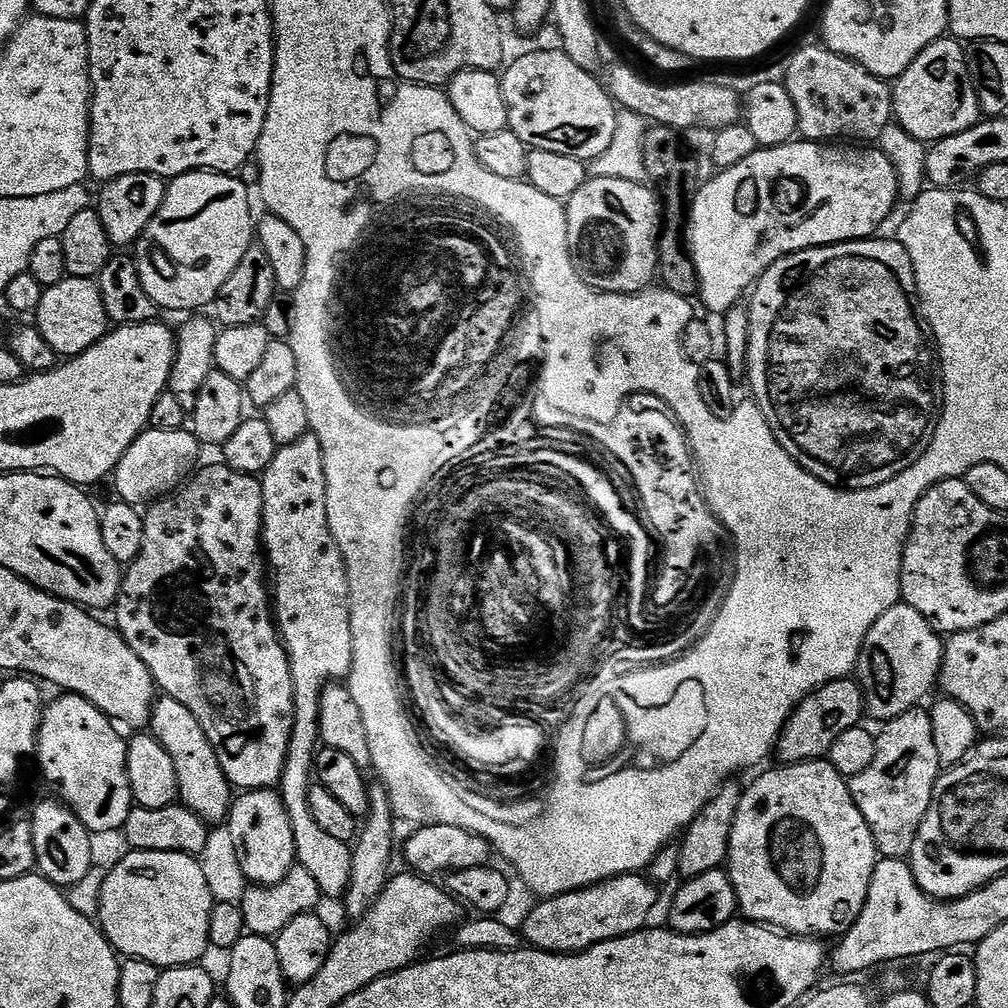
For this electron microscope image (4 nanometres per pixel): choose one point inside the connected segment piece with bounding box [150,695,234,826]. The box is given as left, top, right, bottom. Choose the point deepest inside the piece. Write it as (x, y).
(204, 789)

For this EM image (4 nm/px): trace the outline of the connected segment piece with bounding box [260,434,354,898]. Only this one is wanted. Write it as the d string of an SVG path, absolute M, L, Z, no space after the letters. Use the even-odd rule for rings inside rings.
M314 435L303 436L298 438L298 442L290 442L283 446L277 447L274 458L270 462L270 466L262 474L260 480L262 486L262 530L260 531L260 542L264 559L266 561L266 572L270 577L270 603L274 613L277 629L280 633L280 639L284 642L284 649L288 651L288 661L290 662L290 674L292 675L292 685L294 686L294 730L290 734L290 746L286 754L286 762L284 763L284 773L278 785L278 791L282 802L286 806L286 814L290 818L290 830L294 830L294 846L296 847L296 858L298 863L314 878L314 882L318 882L321 893L325 897L336 896L343 897L344 891L348 888L350 882L350 870L352 869L352 848L347 844L338 842L338 838L326 834L326 830L318 827L318 822L314 822L314 814L310 814L310 804L308 802L308 790L314 780L314 753L320 744L320 727L318 726L318 718L320 717L320 699L322 698L322 690L326 685L333 682L343 681L350 674L352 669L352 655L354 654L354 642L350 634L350 606L348 605L348 567L344 565L342 558L342 550L338 546L338 542L334 538L334 534L328 525L328 507L326 506L326 470L324 469L324 455L322 454L322 446L318 442L318 438Z

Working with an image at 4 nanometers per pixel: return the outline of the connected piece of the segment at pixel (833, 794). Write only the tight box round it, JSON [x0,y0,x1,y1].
[726,758,878,938]

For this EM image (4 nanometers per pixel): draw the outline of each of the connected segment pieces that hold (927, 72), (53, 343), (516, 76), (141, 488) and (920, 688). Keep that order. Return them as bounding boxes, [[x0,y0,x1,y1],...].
[[892,38,982,146],[34,276,110,357],[500,50,617,162],[112,429,202,506],[854,602,944,722]]

